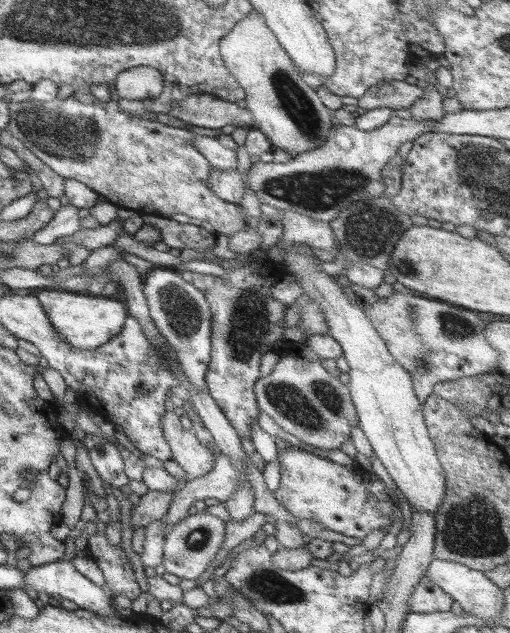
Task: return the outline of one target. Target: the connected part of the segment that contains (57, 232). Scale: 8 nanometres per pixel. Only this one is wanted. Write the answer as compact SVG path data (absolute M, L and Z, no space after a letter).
M67 203L65 207L59 207L57 213L53 215L53 219L49 221L49 225L43 227L41 231L37 231L37 233L31 237L31 241L41 243L41 245L53 245L59 237L73 235L75 231L81 229L77 215L79 215L79 211L77 211L77 207L73 207L71 203Z

